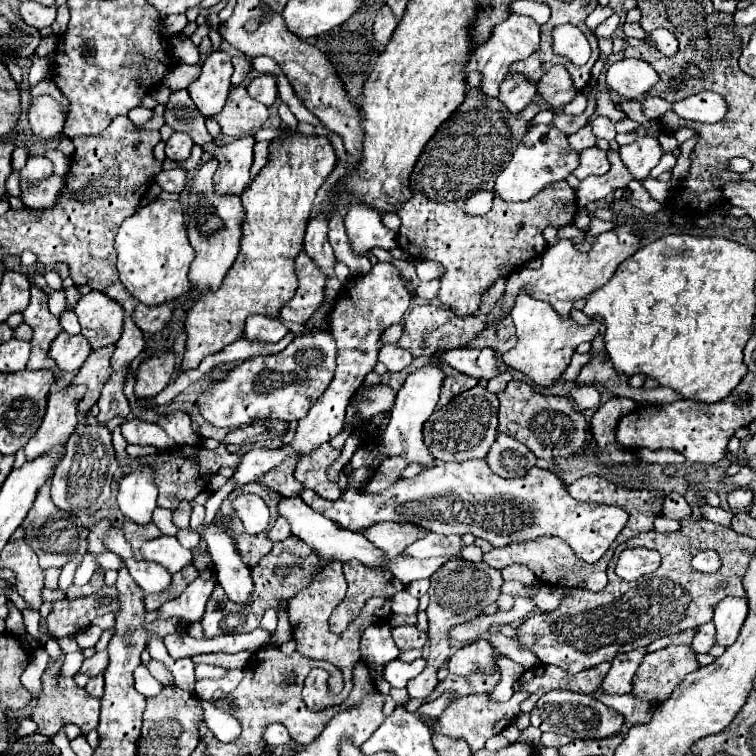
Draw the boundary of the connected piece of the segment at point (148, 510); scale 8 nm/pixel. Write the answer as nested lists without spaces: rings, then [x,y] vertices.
[[[139,464],[139,468],[131,470],[131,474],[119,482],[117,502],[121,512],[133,522],[151,522],[151,514],[157,506],[155,470],[147,464]]]

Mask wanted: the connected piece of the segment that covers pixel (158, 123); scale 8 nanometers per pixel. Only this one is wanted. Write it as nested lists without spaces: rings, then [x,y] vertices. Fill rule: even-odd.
[[[155,106],[155,108],[153,108],[153,116],[151,116],[145,124],[137,126],[137,130],[159,130],[159,128],[165,124],[163,112],[165,112],[165,106]]]

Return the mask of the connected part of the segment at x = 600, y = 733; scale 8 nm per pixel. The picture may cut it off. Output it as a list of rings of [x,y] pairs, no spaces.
[[[549,690],[537,700],[535,708],[531,710],[531,726],[539,728],[541,732],[555,732],[569,738],[603,738],[621,732],[623,714],[583,692]]]

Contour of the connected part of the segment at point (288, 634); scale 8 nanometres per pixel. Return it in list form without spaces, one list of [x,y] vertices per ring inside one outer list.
[[[283,603],[277,609],[278,612],[278,626],[275,634],[271,637],[270,644],[281,647],[281,644],[287,642],[292,638],[293,630],[287,614],[288,604]]]

